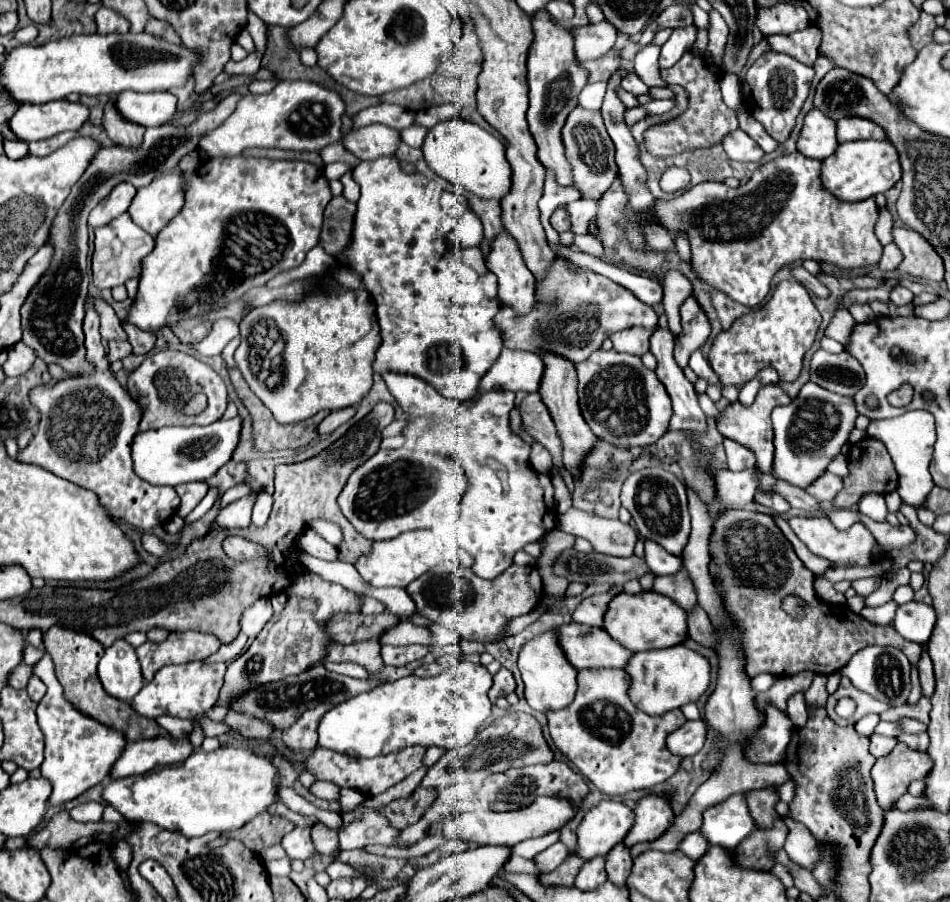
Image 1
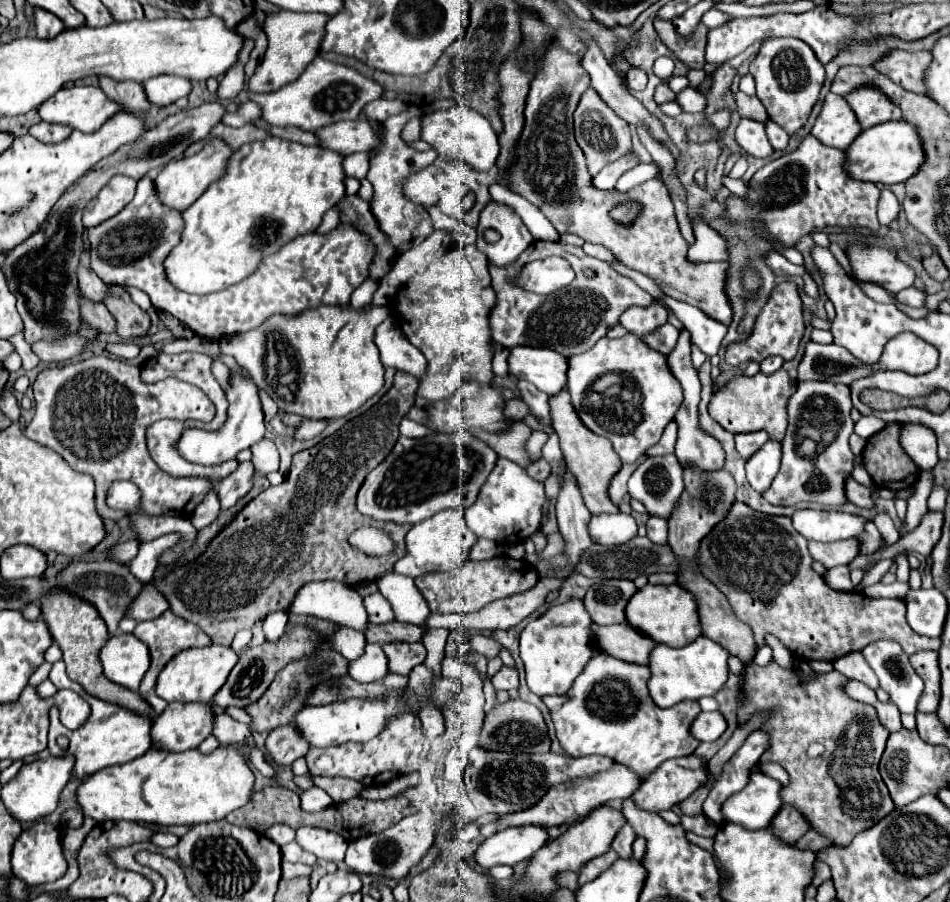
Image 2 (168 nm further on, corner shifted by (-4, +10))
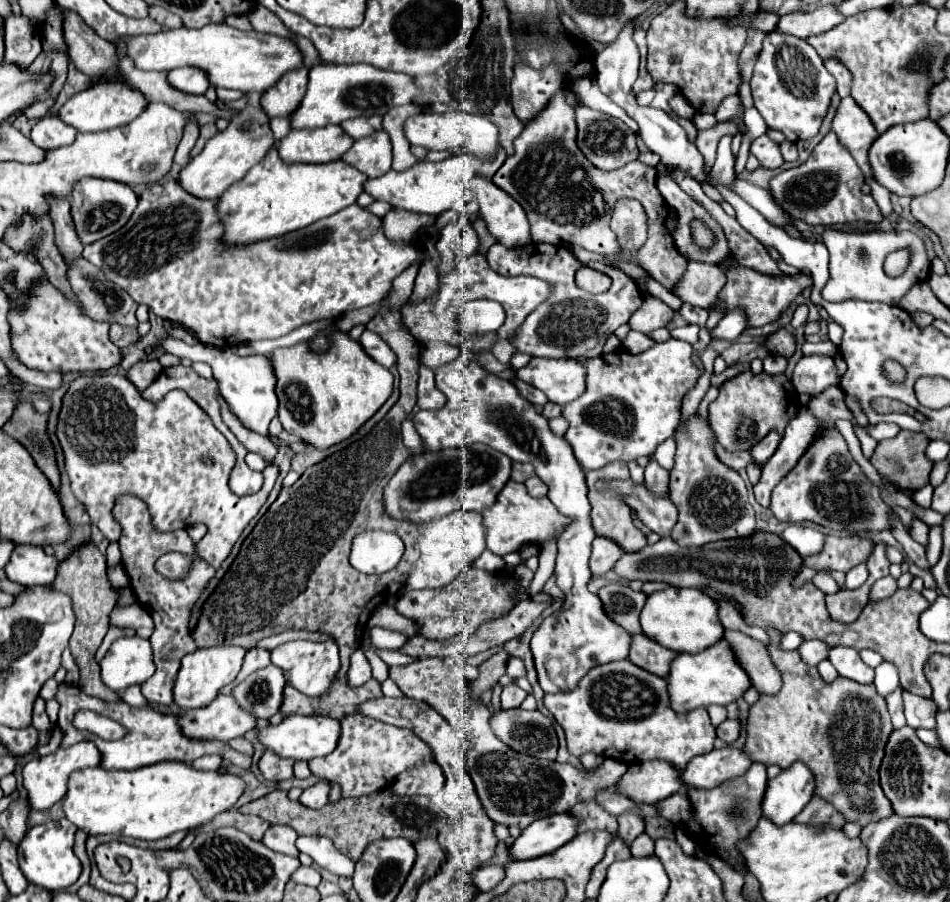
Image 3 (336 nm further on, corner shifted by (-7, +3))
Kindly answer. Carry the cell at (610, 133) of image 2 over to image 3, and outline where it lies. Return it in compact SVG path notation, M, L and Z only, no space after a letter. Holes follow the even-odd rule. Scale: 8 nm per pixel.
M578 107L576 109L576 125L578 125L578 137L576 143L580 151L602 171L614 171L630 161L638 159L638 147L636 147L636 135L616 117L610 117L602 111L594 111L590 107Z

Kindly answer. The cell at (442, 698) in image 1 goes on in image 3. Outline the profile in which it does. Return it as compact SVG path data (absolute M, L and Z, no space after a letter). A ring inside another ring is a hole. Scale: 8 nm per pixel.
M290 715L288 719L284 719L278 725L270 725L270 727L262 727L258 729L258 741L274 751L280 757L290 757L290 759L314 759L314 757L324 757L330 751L334 751L334 747L338 745L338 737L340 737L340 721L332 719L332 717L304 717L304 715Z

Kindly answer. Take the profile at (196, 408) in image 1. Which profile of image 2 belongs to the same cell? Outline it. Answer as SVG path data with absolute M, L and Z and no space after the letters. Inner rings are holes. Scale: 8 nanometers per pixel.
M91 356L63 366L45 368L33 382L35 392L35 416L25 428L25 436L39 442L61 458L77 472L89 474L97 486L97 512L101 518L118 521L126 512L107 508L107 488L115 480L131 480L139 486L141 502L139 510L149 516L179 514L189 516L199 504L203 494L213 486L219 494L221 508L233 506L253 486L254 466L251 461L242 462L237 470L221 482L209 484L201 478L173 478L163 472L147 454L145 430L149 424L161 418L177 420L201 420L209 422L215 416L215 406L199 388L175 378L161 380L157 384L145 384L139 378L139 368L111 356Z

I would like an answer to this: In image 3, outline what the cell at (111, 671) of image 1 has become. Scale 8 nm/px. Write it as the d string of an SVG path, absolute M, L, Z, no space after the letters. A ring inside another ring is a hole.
M138 635L116 639L100 669L102 681L116 693L122 693L128 685L144 683L154 673L150 641Z

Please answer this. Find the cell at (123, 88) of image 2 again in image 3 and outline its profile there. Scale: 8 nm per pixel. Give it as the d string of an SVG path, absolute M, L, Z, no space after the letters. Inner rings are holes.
M68 13L64 23L64 37L68 45L70 61L76 65L78 71L94 75L106 75L110 73L110 67L116 67L118 57L110 43L106 43L102 37L94 35L90 27L78 19L78 15Z

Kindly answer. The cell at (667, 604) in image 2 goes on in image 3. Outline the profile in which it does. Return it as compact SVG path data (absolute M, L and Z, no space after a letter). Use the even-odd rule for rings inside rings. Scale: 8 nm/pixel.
M668 587L648 595L646 605L640 613L642 631L666 649L678 653L698 653L714 645L724 635L724 627L718 619L718 603L702 589L676 589Z

